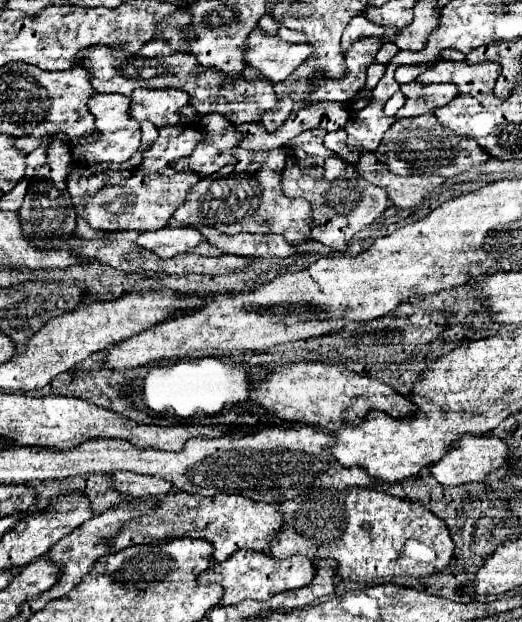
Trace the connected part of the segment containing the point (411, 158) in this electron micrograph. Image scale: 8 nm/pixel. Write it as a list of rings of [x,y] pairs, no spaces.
[[[426,112],[418,118],[402,118],[394,124],[390,132],[386,132],[382,144],[374,152],[378,162],[386,164],[390,172],[408,176],[408,174],[436,174],[436,176],[456,176],[470,168],[480,168],[490,158],[480,152],[480,146],[468,136],[456,136],[450,128],[442,126],[432,112]]]

